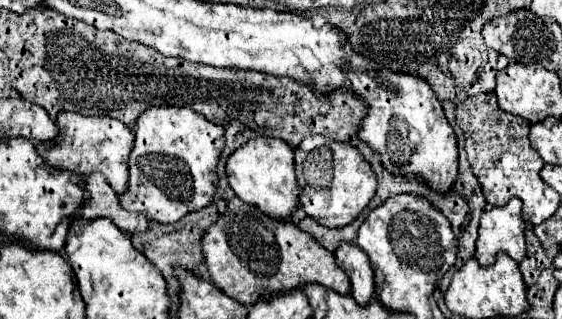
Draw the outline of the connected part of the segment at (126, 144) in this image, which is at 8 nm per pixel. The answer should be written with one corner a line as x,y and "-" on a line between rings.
61,112
57,116
57,128
59,128
57,138
35,144
35,150
47,164
71,170
79,176
101,172
117,194
127,190
127,178
129,178
127,162
135,140
133,130
129,126
107,116
81,116
77,112

